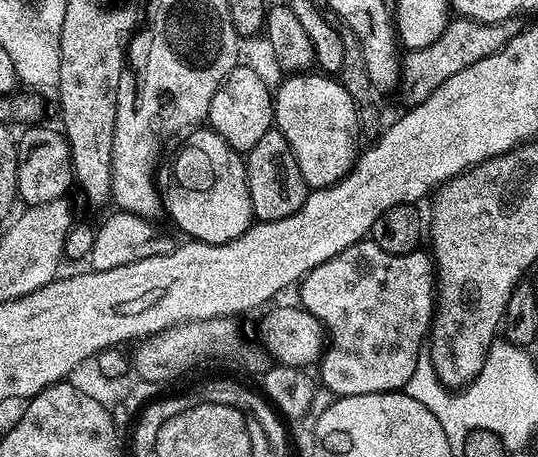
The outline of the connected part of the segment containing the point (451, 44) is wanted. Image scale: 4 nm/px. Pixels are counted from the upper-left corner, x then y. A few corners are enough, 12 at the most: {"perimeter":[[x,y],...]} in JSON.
{"perimeter":[[514,19],[451,20],[403,56],[400,93],[428,99],[444,79],[518,34]]}

